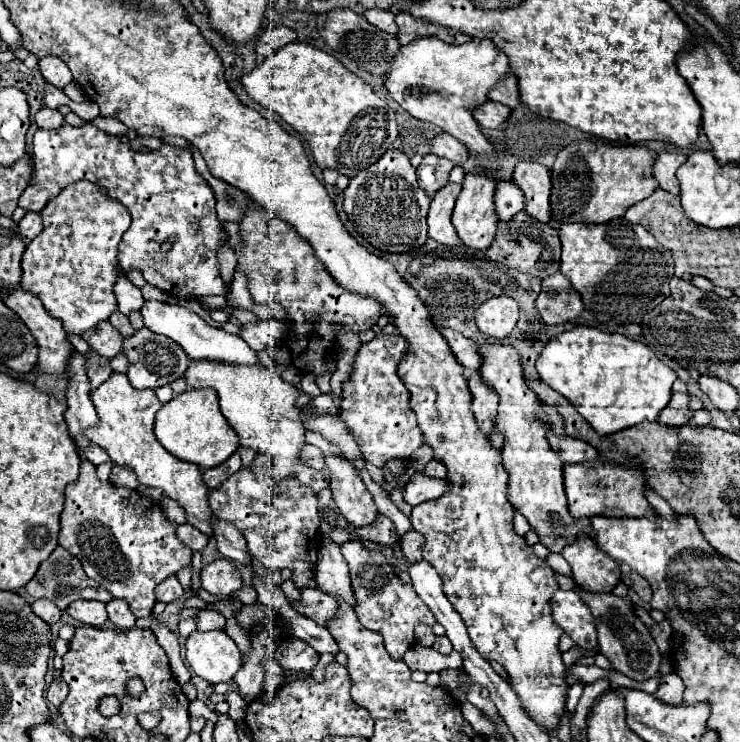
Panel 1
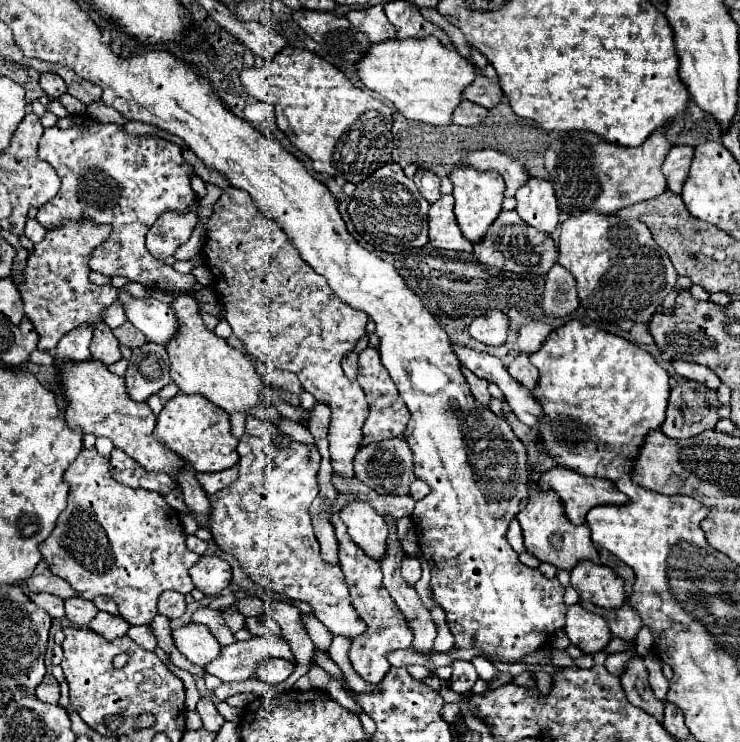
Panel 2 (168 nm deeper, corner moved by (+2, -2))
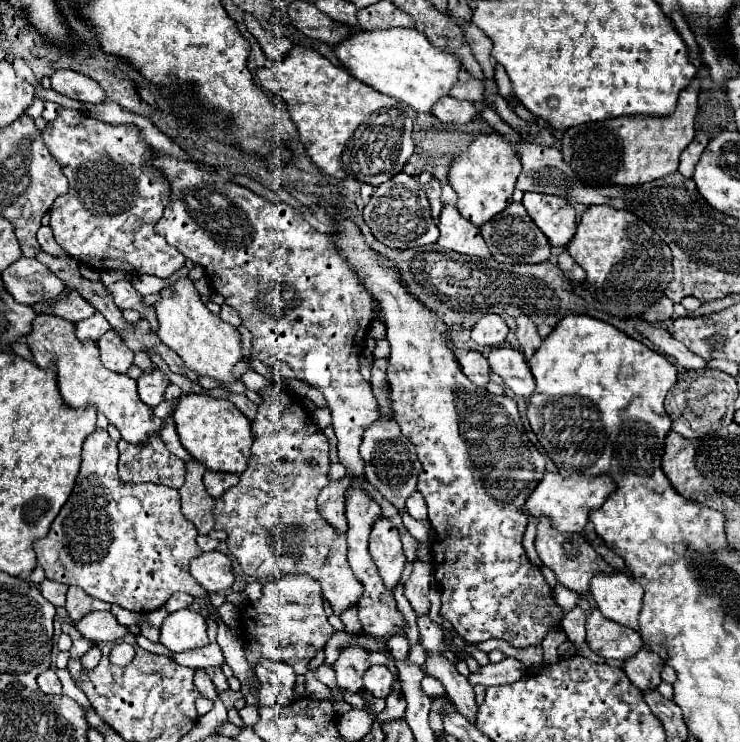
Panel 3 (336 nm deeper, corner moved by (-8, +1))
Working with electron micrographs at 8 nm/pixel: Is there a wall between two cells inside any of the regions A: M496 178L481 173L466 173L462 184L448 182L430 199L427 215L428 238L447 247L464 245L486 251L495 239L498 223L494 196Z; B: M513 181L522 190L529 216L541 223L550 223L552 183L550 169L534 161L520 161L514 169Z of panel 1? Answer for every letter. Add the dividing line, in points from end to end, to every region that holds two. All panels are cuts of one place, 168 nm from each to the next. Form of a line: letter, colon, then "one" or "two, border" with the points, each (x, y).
A: two, border (462, 184), (451, 212), (451, 223), (462, 244)
B: one

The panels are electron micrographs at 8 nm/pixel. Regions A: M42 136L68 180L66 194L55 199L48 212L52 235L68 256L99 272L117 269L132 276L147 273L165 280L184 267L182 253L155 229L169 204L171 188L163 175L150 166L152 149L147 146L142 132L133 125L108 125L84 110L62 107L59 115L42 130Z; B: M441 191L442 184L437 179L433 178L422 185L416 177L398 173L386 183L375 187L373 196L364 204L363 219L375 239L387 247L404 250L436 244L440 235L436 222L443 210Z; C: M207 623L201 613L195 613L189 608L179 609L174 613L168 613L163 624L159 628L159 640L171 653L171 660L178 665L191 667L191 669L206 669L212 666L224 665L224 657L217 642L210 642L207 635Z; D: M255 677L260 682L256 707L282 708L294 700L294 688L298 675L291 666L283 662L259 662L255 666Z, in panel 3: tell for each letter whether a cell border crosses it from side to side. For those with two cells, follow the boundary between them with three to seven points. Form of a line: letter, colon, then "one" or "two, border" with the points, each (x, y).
A: one
B: two, border (423, 185), (430, 214), (436, 221)
C: two, border (209, 642), (193, 649), (173, 652)
D: one

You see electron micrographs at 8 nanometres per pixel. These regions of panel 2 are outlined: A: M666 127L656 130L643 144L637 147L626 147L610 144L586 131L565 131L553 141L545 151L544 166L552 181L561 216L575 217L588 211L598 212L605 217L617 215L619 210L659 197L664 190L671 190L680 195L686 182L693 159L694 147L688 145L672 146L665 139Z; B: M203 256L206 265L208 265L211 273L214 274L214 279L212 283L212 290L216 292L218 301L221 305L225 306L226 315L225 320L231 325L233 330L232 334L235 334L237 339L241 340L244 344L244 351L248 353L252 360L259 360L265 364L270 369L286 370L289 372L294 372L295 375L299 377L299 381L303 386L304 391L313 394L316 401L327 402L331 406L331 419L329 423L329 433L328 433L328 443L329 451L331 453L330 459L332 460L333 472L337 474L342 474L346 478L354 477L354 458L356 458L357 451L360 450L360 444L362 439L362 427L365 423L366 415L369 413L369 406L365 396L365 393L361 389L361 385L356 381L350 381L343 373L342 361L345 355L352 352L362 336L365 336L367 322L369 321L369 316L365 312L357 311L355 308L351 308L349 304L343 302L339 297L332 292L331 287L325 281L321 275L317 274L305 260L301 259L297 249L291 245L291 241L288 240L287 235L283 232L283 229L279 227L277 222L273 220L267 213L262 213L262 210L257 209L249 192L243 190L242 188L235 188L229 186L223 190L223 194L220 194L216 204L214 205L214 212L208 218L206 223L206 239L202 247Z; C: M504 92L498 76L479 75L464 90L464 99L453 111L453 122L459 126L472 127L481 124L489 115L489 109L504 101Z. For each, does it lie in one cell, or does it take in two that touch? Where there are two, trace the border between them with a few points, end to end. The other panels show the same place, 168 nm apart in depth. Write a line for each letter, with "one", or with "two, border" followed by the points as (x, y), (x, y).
A: two, border (672, 146), (663, 157), (660, 165), (668, 189)
B: one
C: two, border (464, 99), (474, 101), (488, 109)

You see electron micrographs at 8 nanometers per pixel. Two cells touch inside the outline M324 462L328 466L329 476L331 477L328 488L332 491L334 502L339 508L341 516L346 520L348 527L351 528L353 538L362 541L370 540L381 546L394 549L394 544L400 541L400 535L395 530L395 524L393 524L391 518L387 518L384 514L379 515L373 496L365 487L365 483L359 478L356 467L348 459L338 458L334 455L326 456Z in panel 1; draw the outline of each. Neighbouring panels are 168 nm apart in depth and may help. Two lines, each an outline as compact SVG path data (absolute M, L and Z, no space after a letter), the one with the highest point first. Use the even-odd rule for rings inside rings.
M328 455L324 459L328 466L330 485L337 508L351 529L373 524L378 518L377 506L372 494L359 478L356 467L346 458Z
M384 514L378 515L378 518L370 526L351 529L351 533L355 540L370 540L390 549L394 549L394 544L400 541L400 535L395 530L395 524L391 518L387 518Z

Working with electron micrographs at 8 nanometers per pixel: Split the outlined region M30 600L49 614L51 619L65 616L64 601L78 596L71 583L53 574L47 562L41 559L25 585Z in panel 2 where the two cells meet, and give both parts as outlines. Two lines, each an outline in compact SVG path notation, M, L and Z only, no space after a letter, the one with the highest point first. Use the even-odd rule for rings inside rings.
M41 559L41 562L37 564L31 577L27 579L25 585L25 590L28 594L30 593L47 593L54 594L62 600L68 600L68 598L73 598L78 596L78 592L74 590L71 583L53 574L50 570L47 562Z
M30 593L29 597L33 603L42 608L46 614L49 614L51 619L60 619L65 616L64 600L62 598L47 593Z

